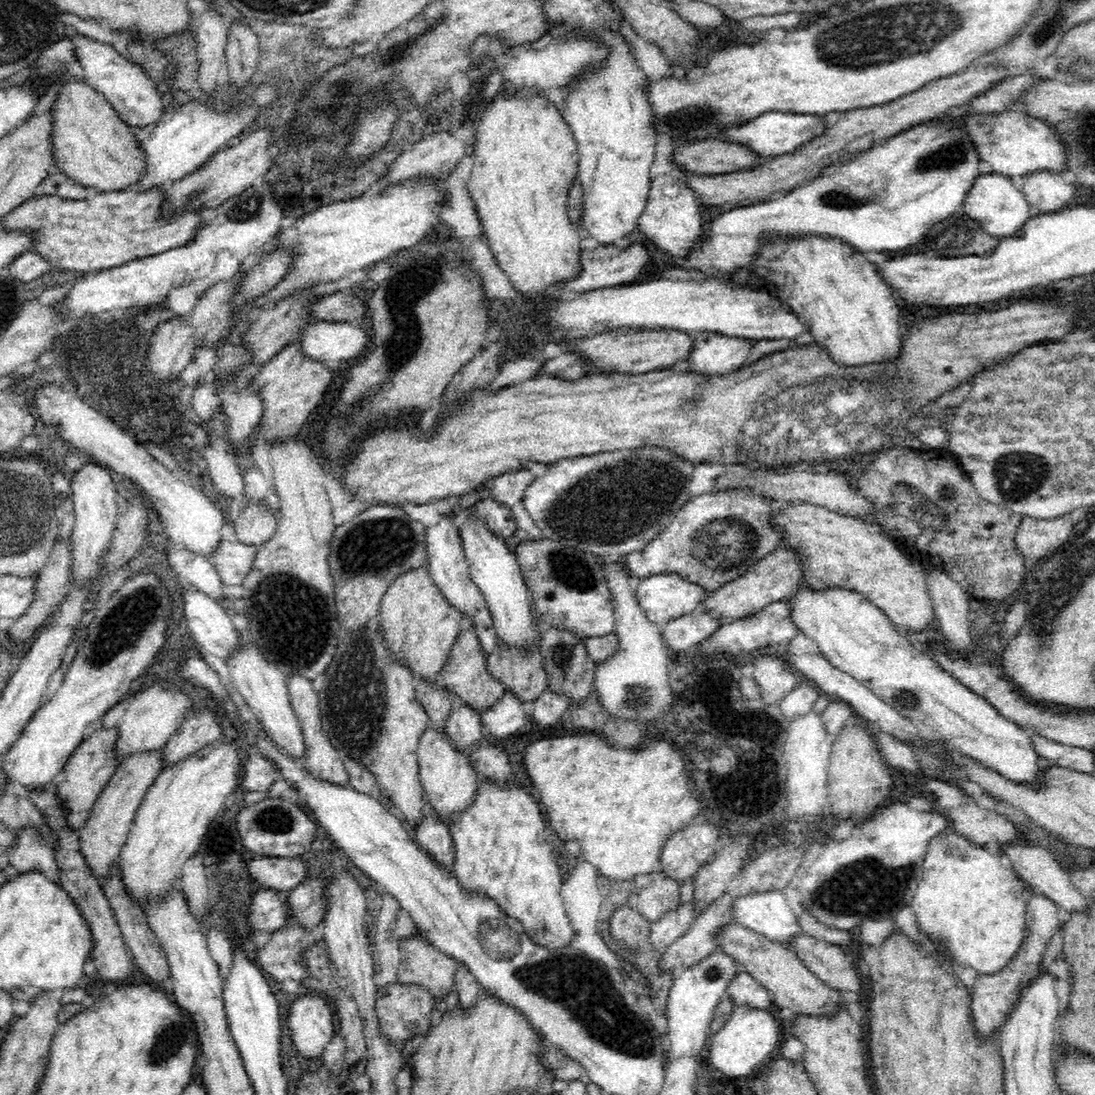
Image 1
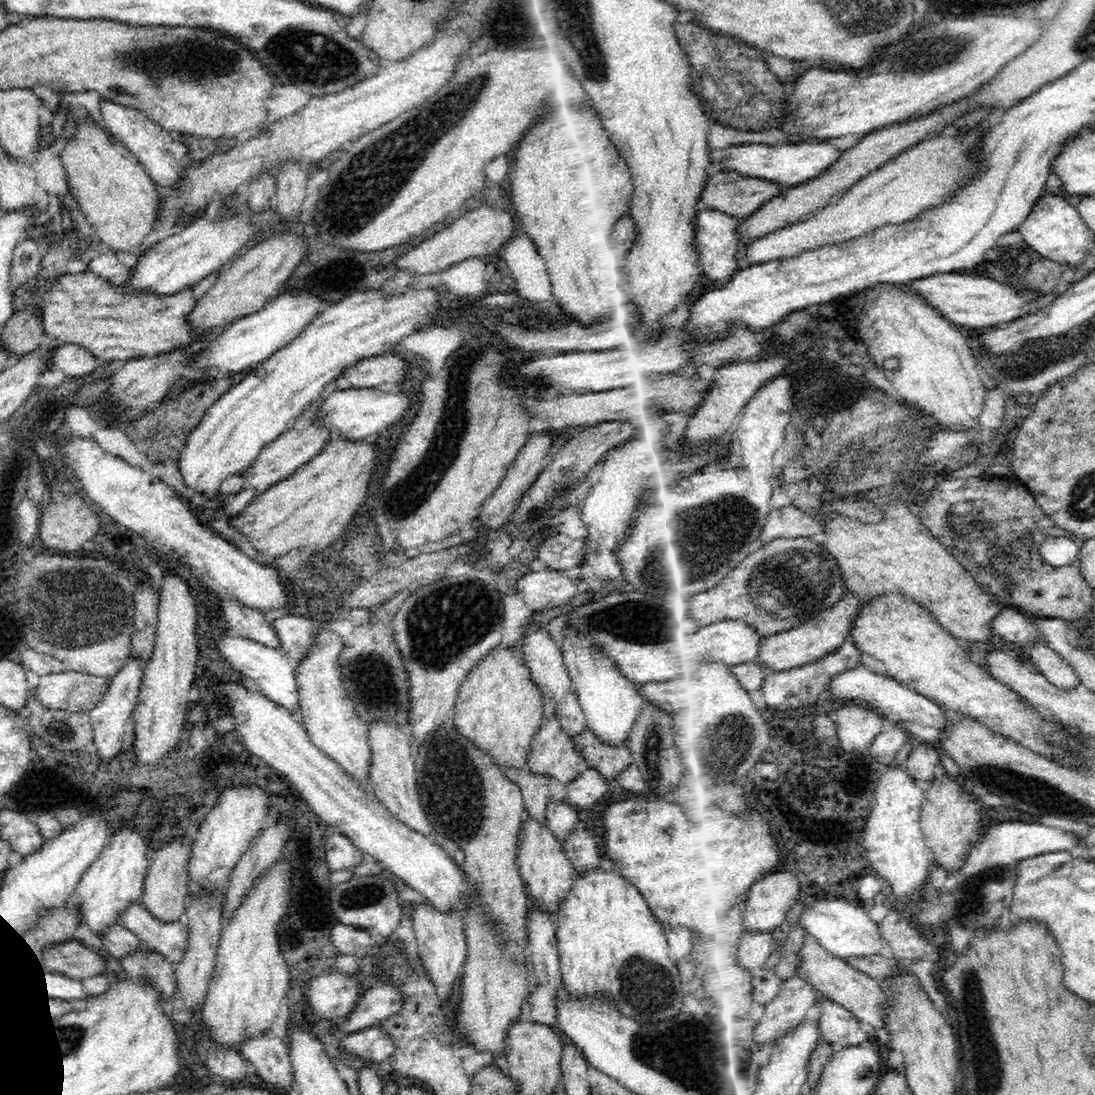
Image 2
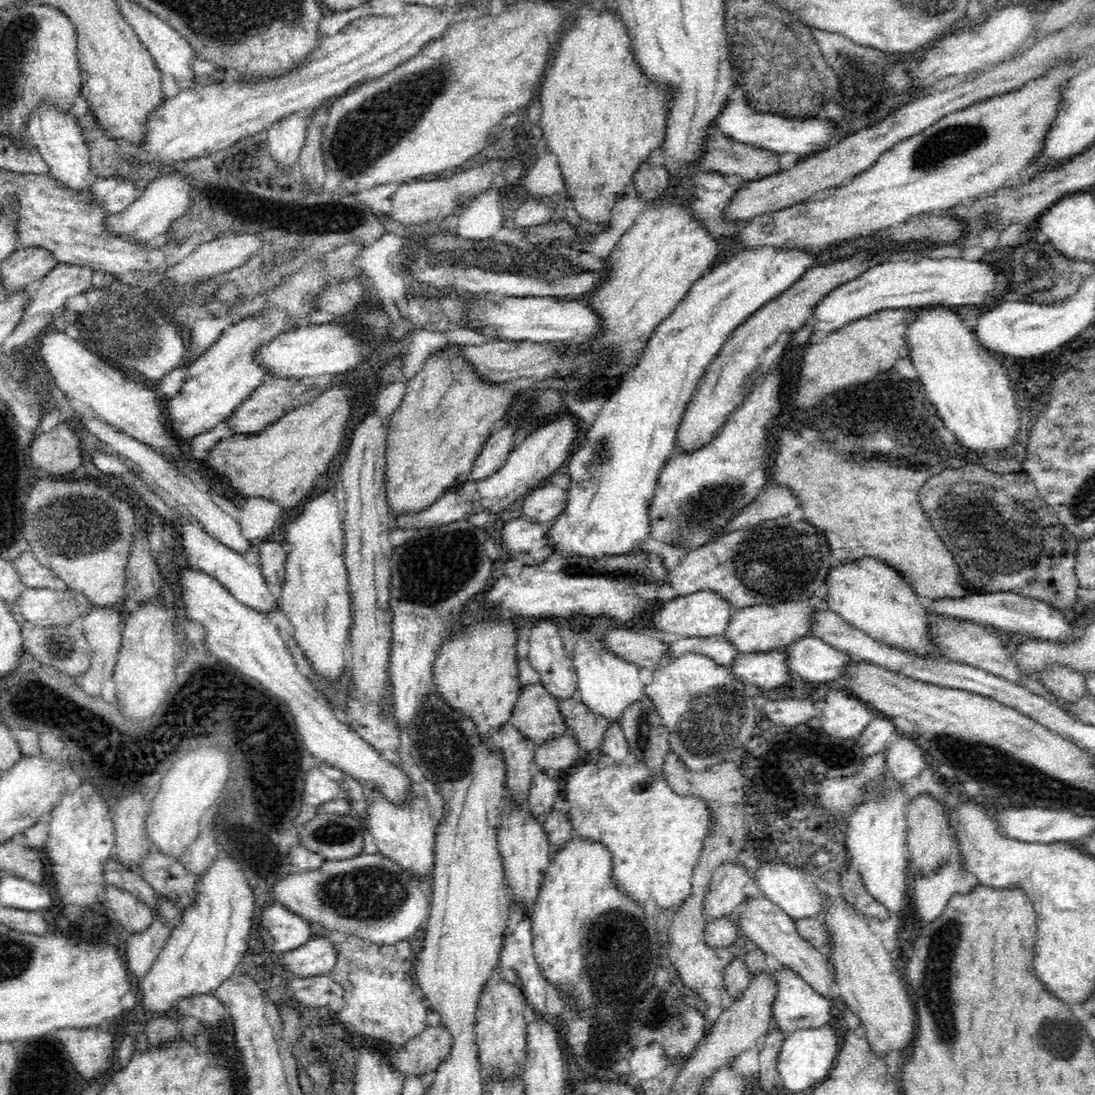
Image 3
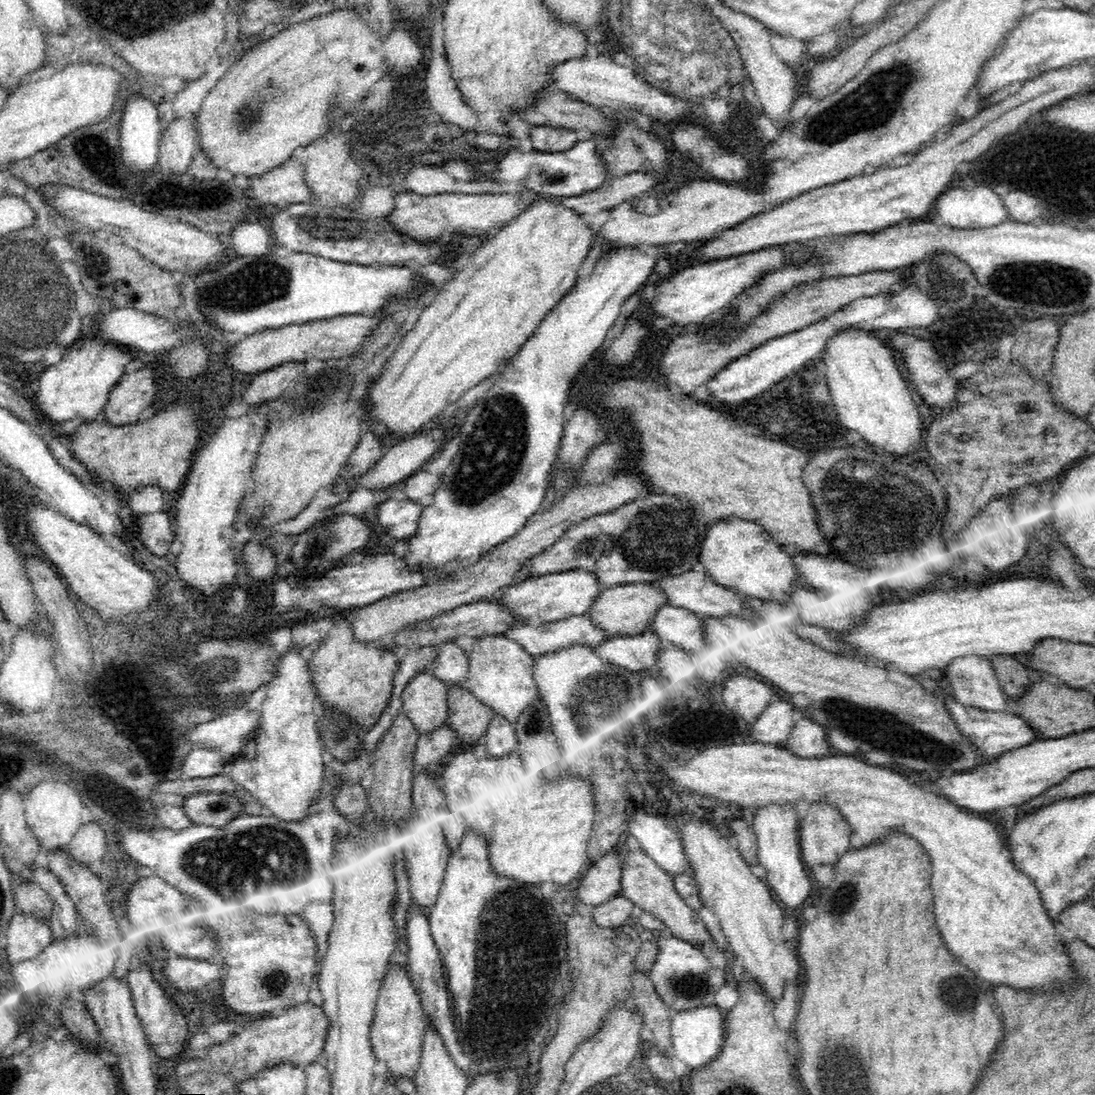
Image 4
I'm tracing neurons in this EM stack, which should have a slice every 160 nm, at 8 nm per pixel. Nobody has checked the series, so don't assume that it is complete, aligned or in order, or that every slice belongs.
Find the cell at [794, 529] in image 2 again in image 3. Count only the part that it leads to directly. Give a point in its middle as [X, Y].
[776, 500]

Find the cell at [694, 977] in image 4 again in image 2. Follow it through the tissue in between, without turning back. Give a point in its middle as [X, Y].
[838, 1026]

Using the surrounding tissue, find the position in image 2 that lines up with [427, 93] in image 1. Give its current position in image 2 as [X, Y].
[481, 153]

